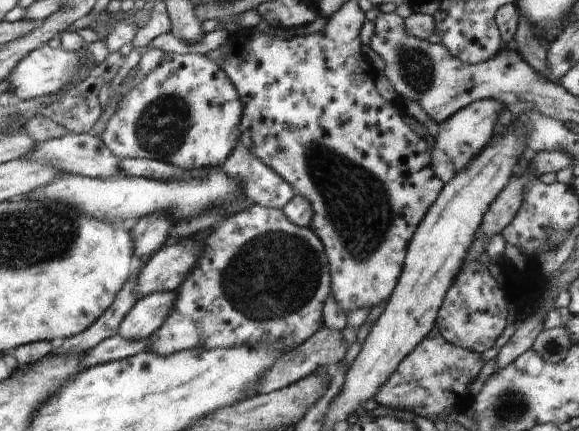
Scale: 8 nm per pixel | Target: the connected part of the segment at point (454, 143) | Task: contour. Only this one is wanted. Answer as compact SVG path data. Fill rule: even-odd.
M484 99L476 101L444 122L438 123L438 134L433 138L434 149L431 155L431 169L436 180L448 184L458 172L462 172L490 143L494 137L494 124L502 107L498 100Z

